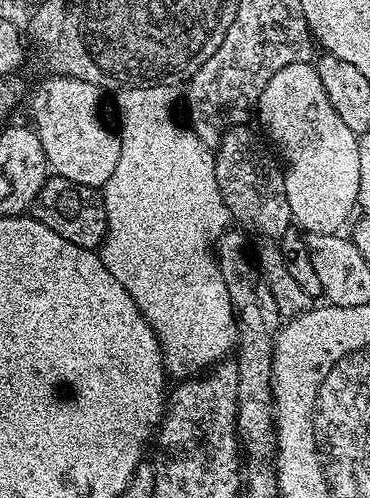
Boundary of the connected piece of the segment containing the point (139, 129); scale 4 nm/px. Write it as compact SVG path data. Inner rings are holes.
M147 85L145 87L135 87L123 89L117 94L118 113L122 116L122 129L120 136L122 139L122 150L120 159L116 163L116 171L112 171L112 179L104 186L104 200L106 202L106 237L100 246L100 256L102 262L116 275L116 279L132 295L136 307L144 315L144 319L149 321L150 329L158 336L158 345L162 348L162 360L166 366L166 372L171 378L185 379L201 374L210 368L211 365L223 360L226 353L235 348L238 340L238 318L234 315L234 304L228 295L228 287L224 287L224 279L218 270L218 259L212 250L217 246L222 234L227 232L228 223L232 218L228 207L222 202L220 187L216 181L216 171L214 170L214 153L207 142L202 141L193 130L185 124L177 125L174 122L174 113L170 108L174 105L175 90L170 87L160 85Z

